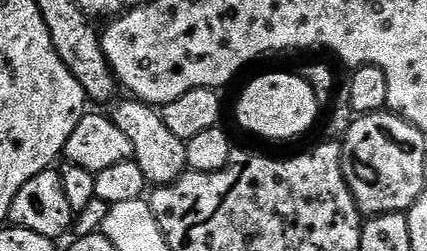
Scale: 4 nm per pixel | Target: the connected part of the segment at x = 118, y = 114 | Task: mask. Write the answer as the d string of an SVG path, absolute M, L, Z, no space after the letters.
M134 98L126 99L123 101L120 99L110 109L111 121L117 126L117 130L124 132L125 138L131 140L133 158L137 166L141 166L141 174L145 174L148 185L174 184L184 172L188 171L187 141L177 138L177 134L169 131L169 126L165 126L163 113L158 107Z

